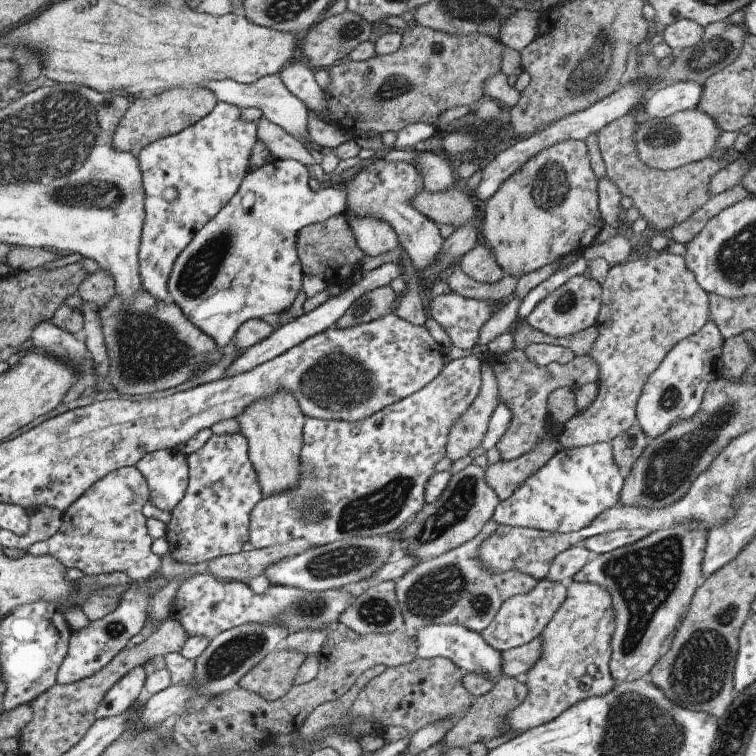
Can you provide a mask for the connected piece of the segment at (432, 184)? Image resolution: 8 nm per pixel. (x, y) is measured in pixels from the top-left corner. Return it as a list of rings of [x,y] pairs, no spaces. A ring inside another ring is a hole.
[[[432,151],[420,153],[416,160],[416,168],[423,177],[423,186],[429,192],[439,192],[454,187],[456,170],[452,170],[443,156]]]

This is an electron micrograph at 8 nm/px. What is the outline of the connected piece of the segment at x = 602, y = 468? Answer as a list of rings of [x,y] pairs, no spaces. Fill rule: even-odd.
[[[610,443],[578,449],[561,448],[511,498],[499,502],[492,520],[498,525],[547,531],[549,534],[584,530],[604,510],[619,503],[625,478],[625,472],[615,462]]]

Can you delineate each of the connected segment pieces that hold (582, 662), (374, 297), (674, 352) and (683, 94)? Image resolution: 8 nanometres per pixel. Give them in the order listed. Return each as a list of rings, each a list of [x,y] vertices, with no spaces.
[[[571,580],[567,584],[567,594],[560,609],[540,634],[540,659],[524,674],[522,680],[528,688],[526,699],[513,709],[503,721],[506,733],[520,735],[555,720],[560,714],[577,703],[591,697],[602,697],[612,693],[618,685],[612,679],[609,663],[611,660],[611,639],[615,630],[614,610],[611,597],[598,584]]]
[[[385,285],[361,295],[337,321],[337,329],[348,329],[384,317],[393,306],[396,293],[397,290],[392,291],[390,285]]]
[[[709,319],[694,335],[680,340],[648,378],[637,403],[637,423],[648,439],[665,434],[679,421],[689,420],[700,409],[708,384],[719,376],[724,338]]]
[[[691,81],[673,82],[648,96],[641,111],[651,119],[662,119],[681,111],[690,111],[697,108],[702,90],[703,85]]]

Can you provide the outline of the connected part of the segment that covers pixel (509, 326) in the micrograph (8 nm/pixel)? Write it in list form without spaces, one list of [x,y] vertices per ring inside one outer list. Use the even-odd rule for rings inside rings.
[[[512,295],[480,328],[476,345],[487,345],[496,336],[511,331],[518,322],[520,306],[521,302]]]

